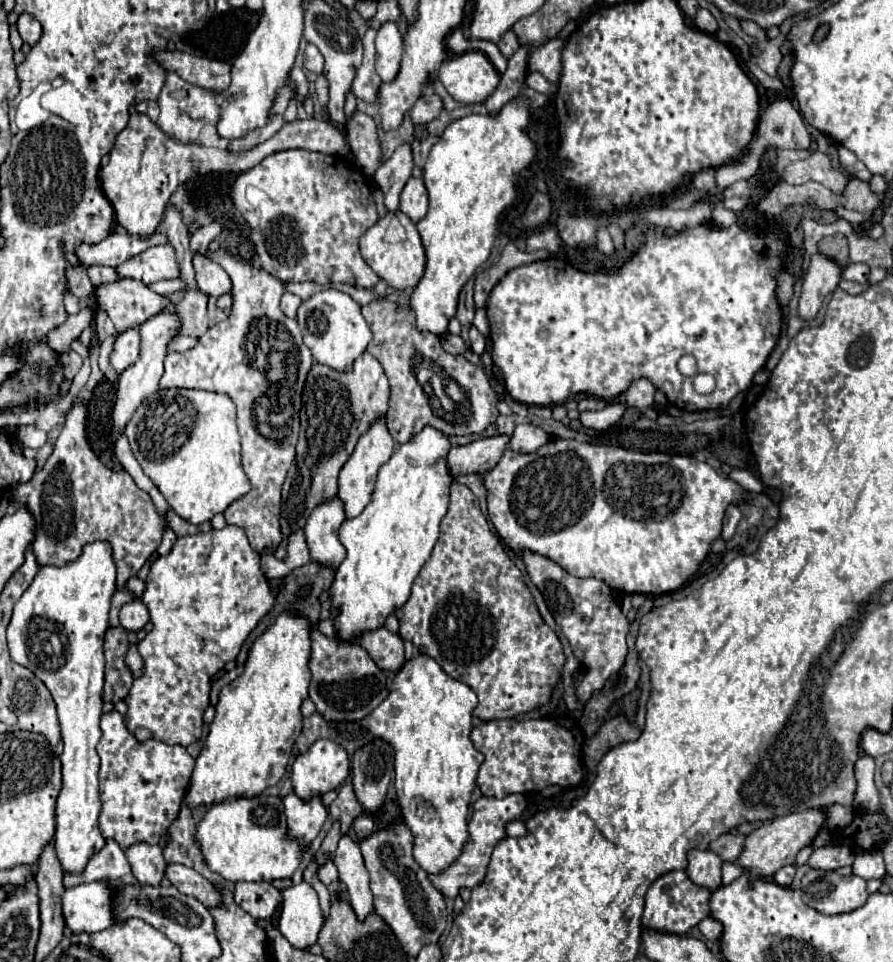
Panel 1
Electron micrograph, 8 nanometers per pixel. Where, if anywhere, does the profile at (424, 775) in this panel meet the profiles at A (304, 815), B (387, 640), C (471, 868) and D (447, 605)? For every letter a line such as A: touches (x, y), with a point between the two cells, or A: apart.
A: apart
B: touches (401, 666)
C: touches (461, 850)
D: touches (454, 679)

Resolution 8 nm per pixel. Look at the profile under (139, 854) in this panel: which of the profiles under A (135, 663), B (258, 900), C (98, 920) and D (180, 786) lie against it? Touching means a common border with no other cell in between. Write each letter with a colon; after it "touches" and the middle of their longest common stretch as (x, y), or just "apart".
A: apart
B: apart
C: apart
D: touches (142, 841)

